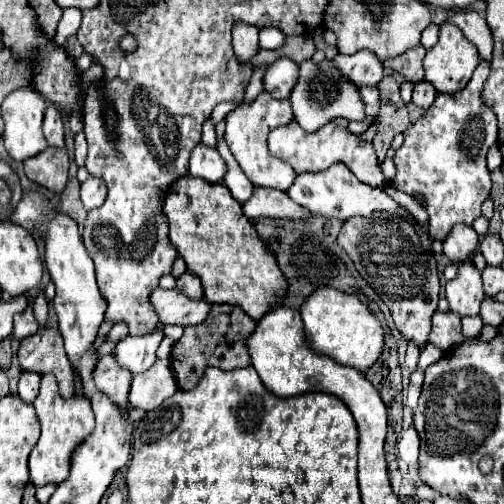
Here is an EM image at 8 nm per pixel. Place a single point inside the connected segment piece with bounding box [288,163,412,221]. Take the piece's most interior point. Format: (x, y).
(337, 192)

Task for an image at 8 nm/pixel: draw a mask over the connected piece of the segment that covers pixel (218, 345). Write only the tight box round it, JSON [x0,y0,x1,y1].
[170,305,256,391]

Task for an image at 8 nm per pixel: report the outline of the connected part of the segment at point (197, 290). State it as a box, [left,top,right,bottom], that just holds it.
[176,273,204,299]

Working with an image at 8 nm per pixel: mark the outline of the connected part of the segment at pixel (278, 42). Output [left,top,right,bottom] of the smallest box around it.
[260,27,286,49]

